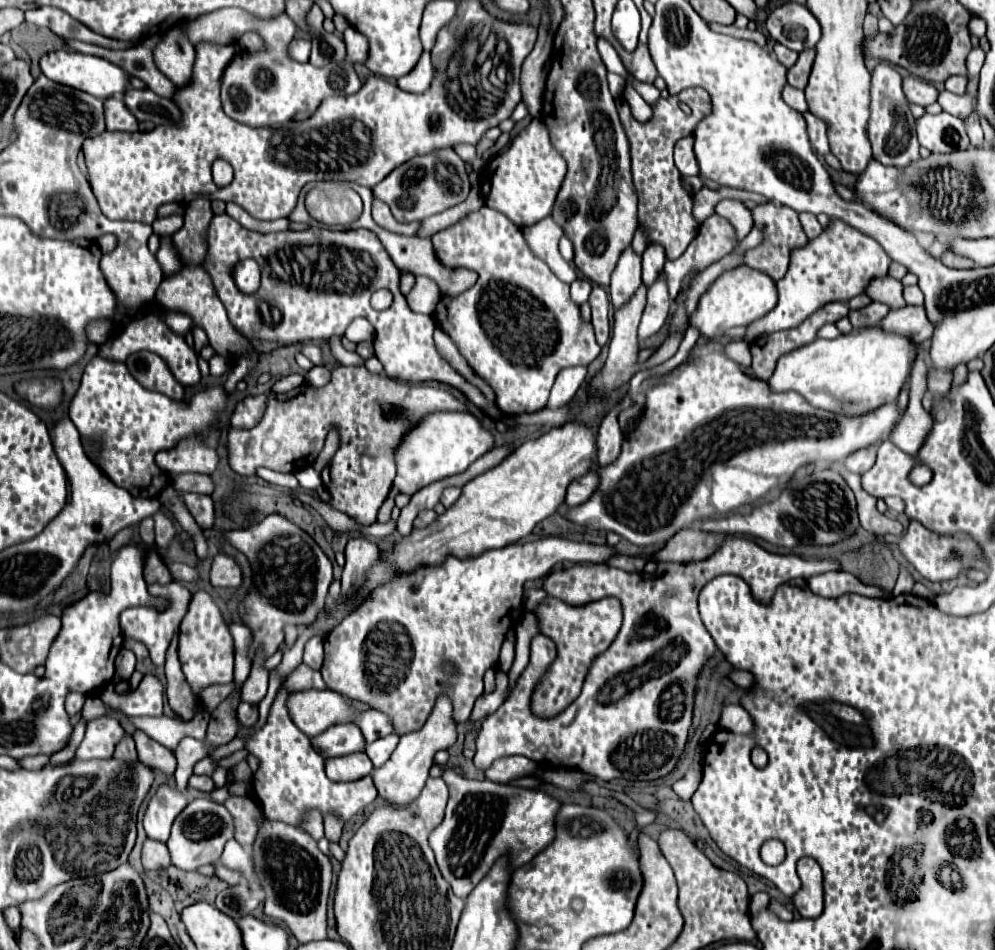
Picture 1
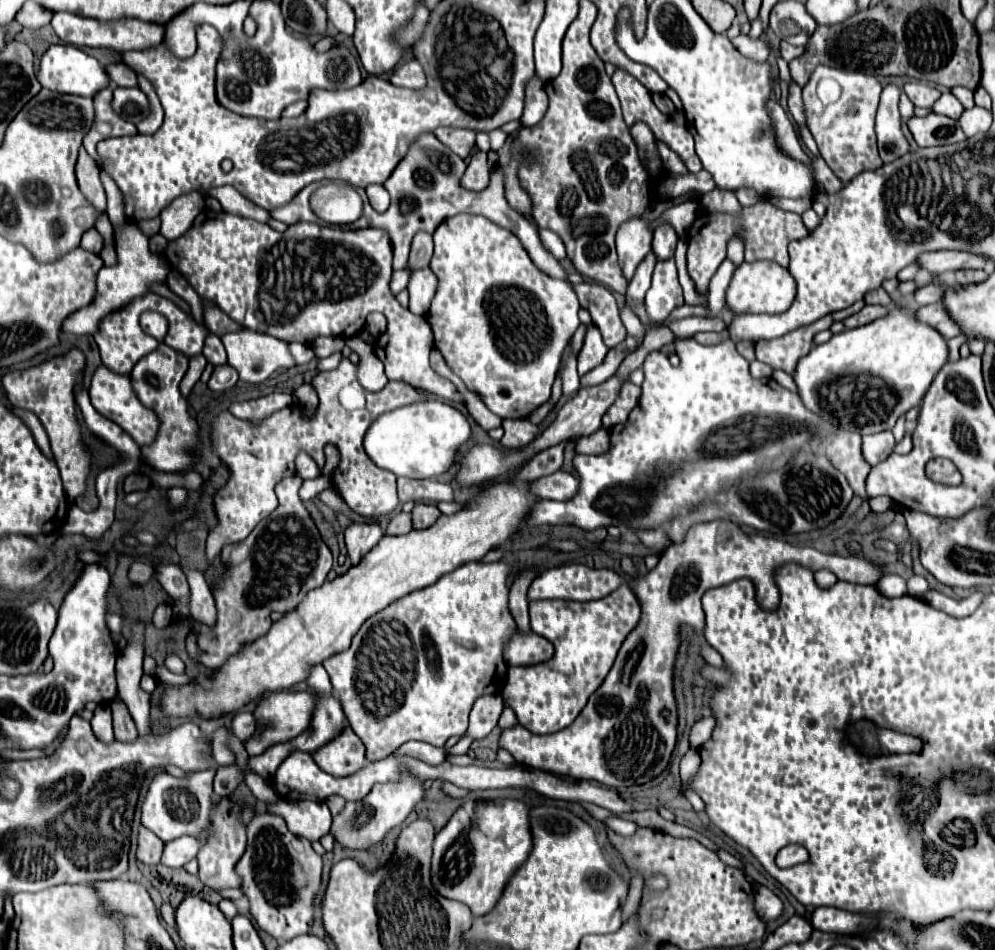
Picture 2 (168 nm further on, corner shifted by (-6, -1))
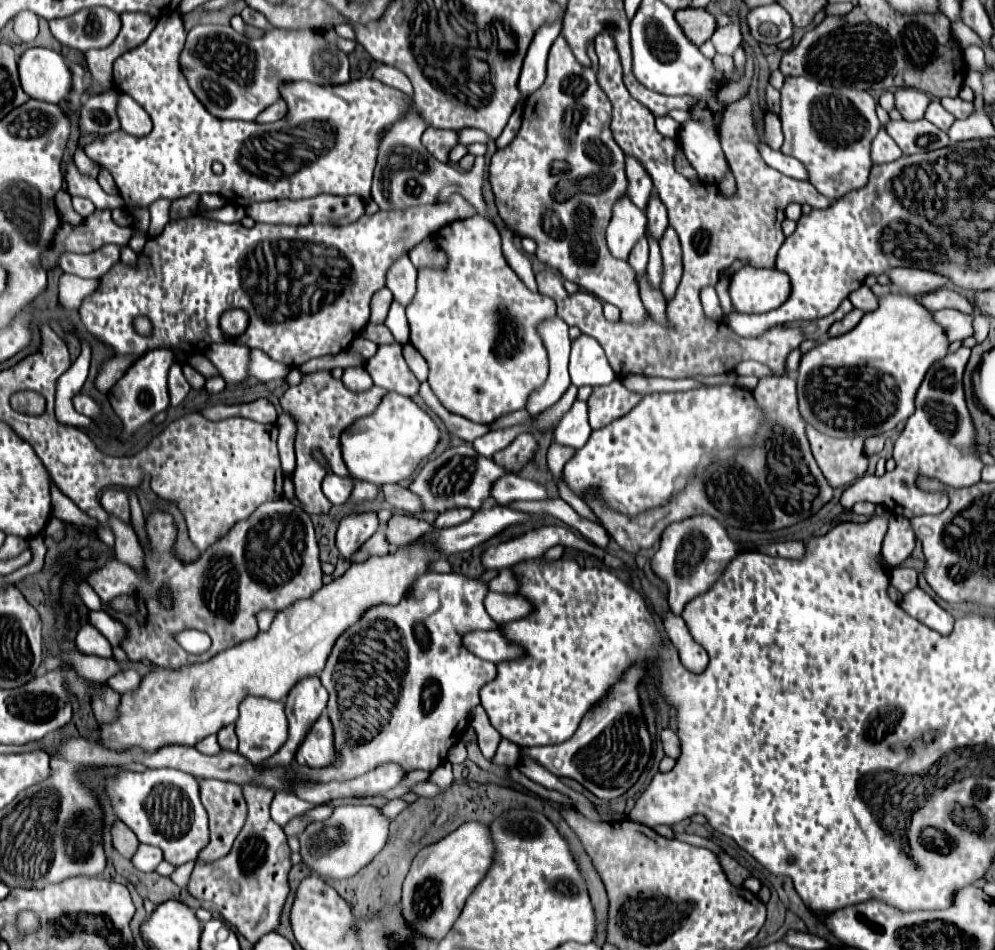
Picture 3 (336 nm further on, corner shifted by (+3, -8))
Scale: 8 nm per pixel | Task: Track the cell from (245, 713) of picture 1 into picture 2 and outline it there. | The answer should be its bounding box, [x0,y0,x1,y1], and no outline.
[232,711,256,741]

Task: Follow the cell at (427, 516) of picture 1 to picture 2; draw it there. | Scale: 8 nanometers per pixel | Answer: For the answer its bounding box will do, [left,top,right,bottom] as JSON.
[412,503,440,529]

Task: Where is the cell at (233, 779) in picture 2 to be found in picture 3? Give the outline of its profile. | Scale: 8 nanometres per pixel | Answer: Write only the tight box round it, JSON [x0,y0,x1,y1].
[261,676,327,768]

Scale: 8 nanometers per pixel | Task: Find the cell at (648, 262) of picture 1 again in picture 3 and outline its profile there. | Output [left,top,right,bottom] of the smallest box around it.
[647,194,667,240]

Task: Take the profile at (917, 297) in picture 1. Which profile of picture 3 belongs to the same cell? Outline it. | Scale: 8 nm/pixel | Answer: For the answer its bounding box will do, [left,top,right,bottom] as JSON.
[919,288,973,312]

